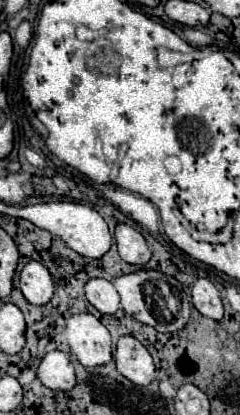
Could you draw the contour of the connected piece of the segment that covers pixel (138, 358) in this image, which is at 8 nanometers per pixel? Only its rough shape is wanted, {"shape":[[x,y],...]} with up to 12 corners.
{"shape":[[130,335],[118,339],[116,369],[136,385],[156,377],[150,353]]}

